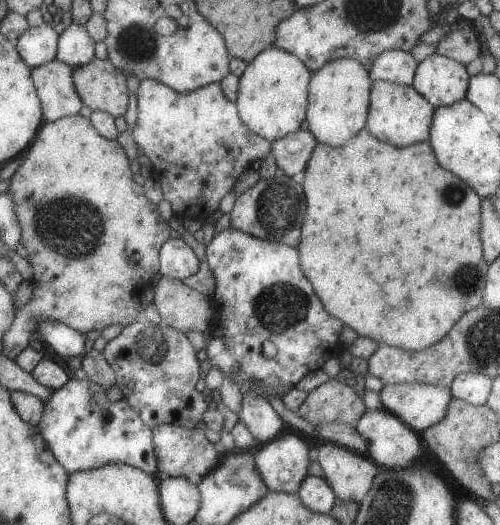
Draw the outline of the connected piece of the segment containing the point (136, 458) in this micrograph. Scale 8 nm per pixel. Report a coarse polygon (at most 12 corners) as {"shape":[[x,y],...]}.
{"shape":[[89,379],[52,390],[38,425],[69,474],[158,476],[152,430]]}

